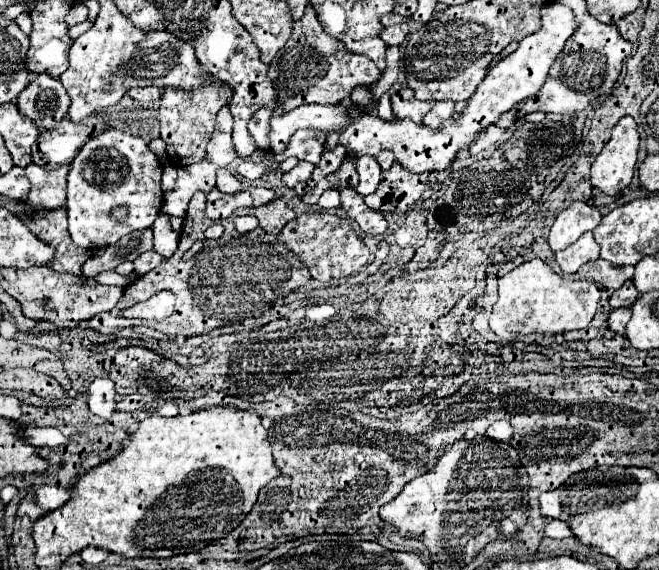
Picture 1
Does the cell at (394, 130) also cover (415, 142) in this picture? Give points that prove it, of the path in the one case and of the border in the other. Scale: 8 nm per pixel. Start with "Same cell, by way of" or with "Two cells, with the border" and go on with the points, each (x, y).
Same cell, by way of (405, 139)

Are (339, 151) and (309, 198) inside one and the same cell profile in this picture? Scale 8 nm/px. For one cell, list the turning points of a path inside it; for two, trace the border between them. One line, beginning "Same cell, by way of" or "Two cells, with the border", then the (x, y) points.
Two cells, with the border (310, 190), (323, 177), (335, 173), (343, 164), (346, 156), (349, 155)

